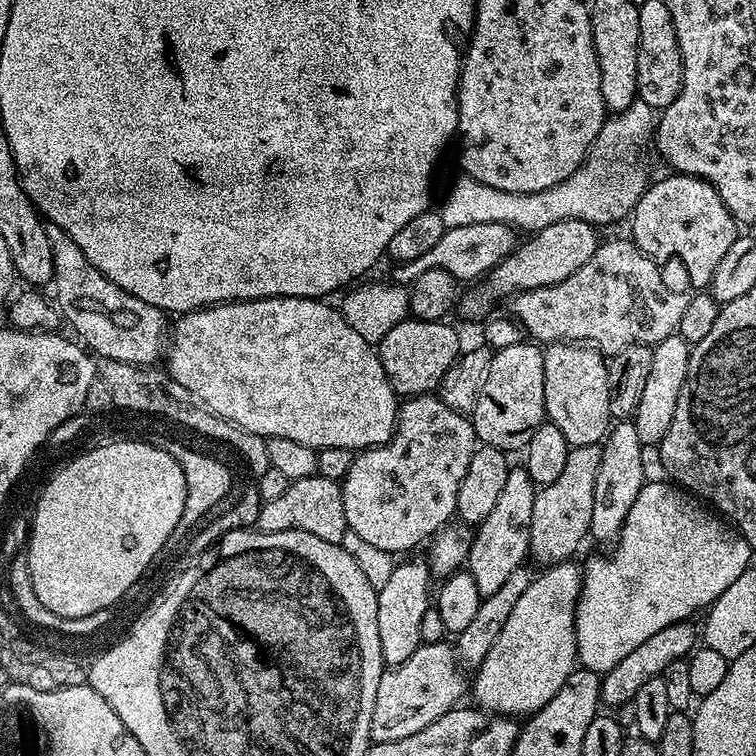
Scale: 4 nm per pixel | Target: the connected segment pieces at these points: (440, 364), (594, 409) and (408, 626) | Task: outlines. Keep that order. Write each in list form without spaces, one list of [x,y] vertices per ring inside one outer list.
[[[405,318],[402,322],[398,322],[398,326],[394,326],[394,330],[388,331],[386,338],[380,340],[378,351],[382,362],[382,370],[386,370],[386,378],[396,392],[397,397],[400,398],[435,393],[439,389],[446,370],[453,368],[462,355],[460,336],[448,325],[448,322],[415,318]]]
[[[561,342],[550,344],[544,348],[544,377],[546,378],[547,419],[558,430],[562,430],[562,438],[572,448],[600,444],[607,436],[612,415],[610,414],[610,390],[608,389],[608,365],[605,357],[595,348],[583,342]]]
[[[404,558],[397,563],[394,574],[390,574],[386,586],[378,589],[376,594],[376,601],[378,602],[378,642],[382,642],[382,658],[389,668],[406,662],[406,658],[410,658],[410,654],[414,654],[414,650],[420,648],[422,643],[422,614],[426,614],[426,610],[430,607],[428,583],[433,583],[434,577],[431,568],[428,567],[427,559],[408,559],[412,558]]]

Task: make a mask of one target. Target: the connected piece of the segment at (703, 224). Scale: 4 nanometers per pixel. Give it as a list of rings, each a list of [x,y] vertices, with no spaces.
[[[668,174],[665,180],[649,183],[647,190],[636,204],[630,217],[632,243],[657,262],[665,262],[673,256],[684,267],[693,289],[709,287],[718,262],[726,255],[738,237],[735,218],[726,210],[718,190],[697,176]]]

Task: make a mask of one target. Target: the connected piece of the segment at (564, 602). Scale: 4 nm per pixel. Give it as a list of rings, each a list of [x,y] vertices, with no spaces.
[[[576,562],[554,564],[543,569],[544,572],[533,575],[530,586],[518,598],[514,605],[514,611],[510,618],[506,618],[506,626],[502,626],[502,634],[490,646],[486,658],[475,669],[476,681],[471,681],[470,692],[476,695],[475,703],[485,713],[498,716],[510,716],[524,718],[536,712],[558,690],[562,690],[564,683],[570,678],[570,674],[577,667],[578,657],[576,654],[576,602],[580,599],[580,581],[582,579],[581,565]]]

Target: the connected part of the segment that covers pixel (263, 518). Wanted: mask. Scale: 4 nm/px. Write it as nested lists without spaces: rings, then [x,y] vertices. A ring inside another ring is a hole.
[[[319,474],[310,478],[293,480],[278,498],[270,498],[259,505],[254,524],[262,532],[282,530],[306,530],[325,542],[341,543],[349,532],[346,522],[346,506],[342,506],[342,490],[337,481],[322,478]]]

